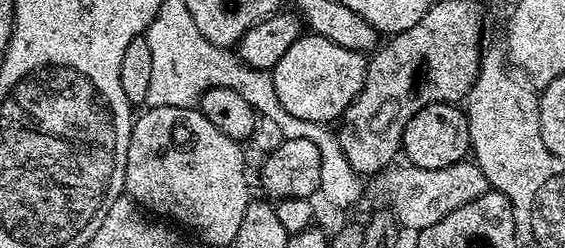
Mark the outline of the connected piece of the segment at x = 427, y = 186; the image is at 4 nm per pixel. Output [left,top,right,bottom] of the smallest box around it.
[376,160,489,232]

